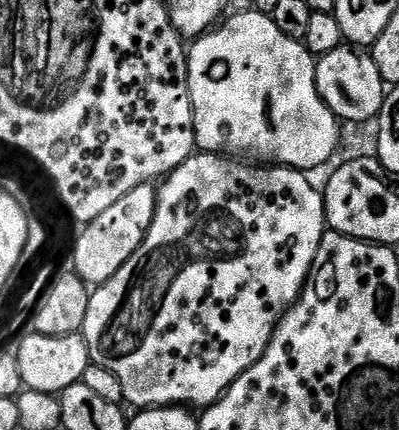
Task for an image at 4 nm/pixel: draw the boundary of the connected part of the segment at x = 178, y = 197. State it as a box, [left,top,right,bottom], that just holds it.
[82,152,326,408]

